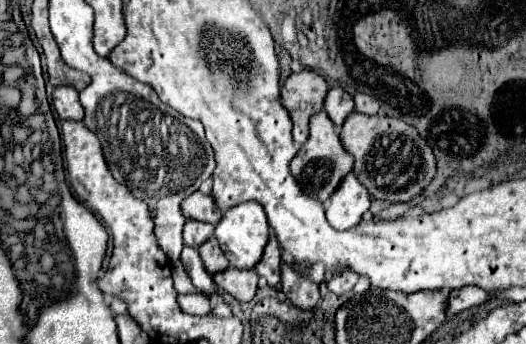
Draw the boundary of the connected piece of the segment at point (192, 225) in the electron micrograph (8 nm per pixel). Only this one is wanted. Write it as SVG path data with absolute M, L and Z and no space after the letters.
M186 221L186 225L184 225L184 245L198 249L212 233L214 233L212 225L206 225L206 223L200 223L200 221Z

